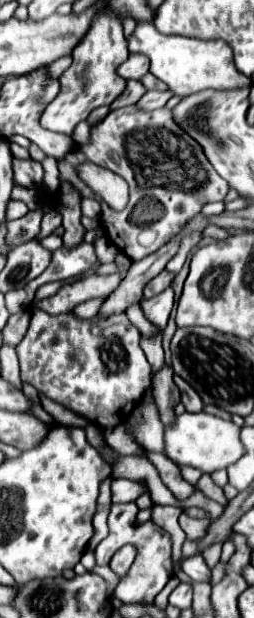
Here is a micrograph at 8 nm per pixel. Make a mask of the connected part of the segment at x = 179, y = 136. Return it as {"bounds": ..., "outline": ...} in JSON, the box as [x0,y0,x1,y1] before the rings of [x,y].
{"bounds":[59,100,229,262],"outline":[[[171,100],[163,110],[155,110],[155,112],[145,112],[139,110],[137,106],[125,106],[119,110],[111,110],[107,114],[105,120],[101,120],[99,124],[95,124],[91,128],[91,138],[87,144],[77,146],[75,150],[71,150],[69,154],[65,154],[59,160],[59,180],[61,182],[69,182],[71,188],[81,196],[81,198],[93,198],[93,192],[79,180],[75,168],[83,162],[93,162],[99,164],[115,174],[119,174],[127,184],[129,184],[129,202],[127,208],[115,212],[109,204],[105,204],[103,200],[99,200],[101,204],[101,226],[107,234],[107,238],[133,262],[141,260],[153,252],[157,252],[161,246],[165,246],[167,242],[171,242],[175,236],[179,236],[183,232],[183,228],[187,226],[187,222],[201,212],[201,208],[209,202],[221,202],[225,200],[229,188],[227,182],[215,172],[215,168],[211,166],[211,162],[207,160],[203,148],[199,146],[199,142],[195,142],[185,130],[179,128],[179,124],[173,120],[171,110],[175,108],[175,100]]]}

